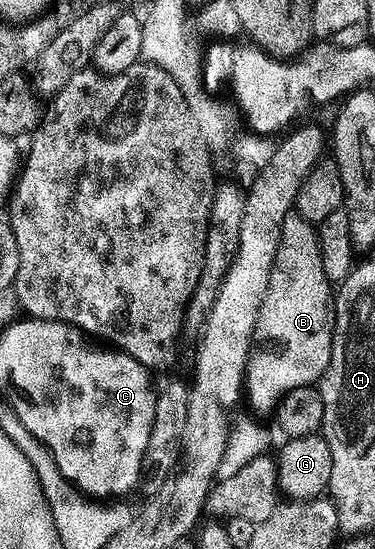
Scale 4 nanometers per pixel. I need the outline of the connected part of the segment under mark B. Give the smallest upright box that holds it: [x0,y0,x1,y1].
[246,213,334,412]

